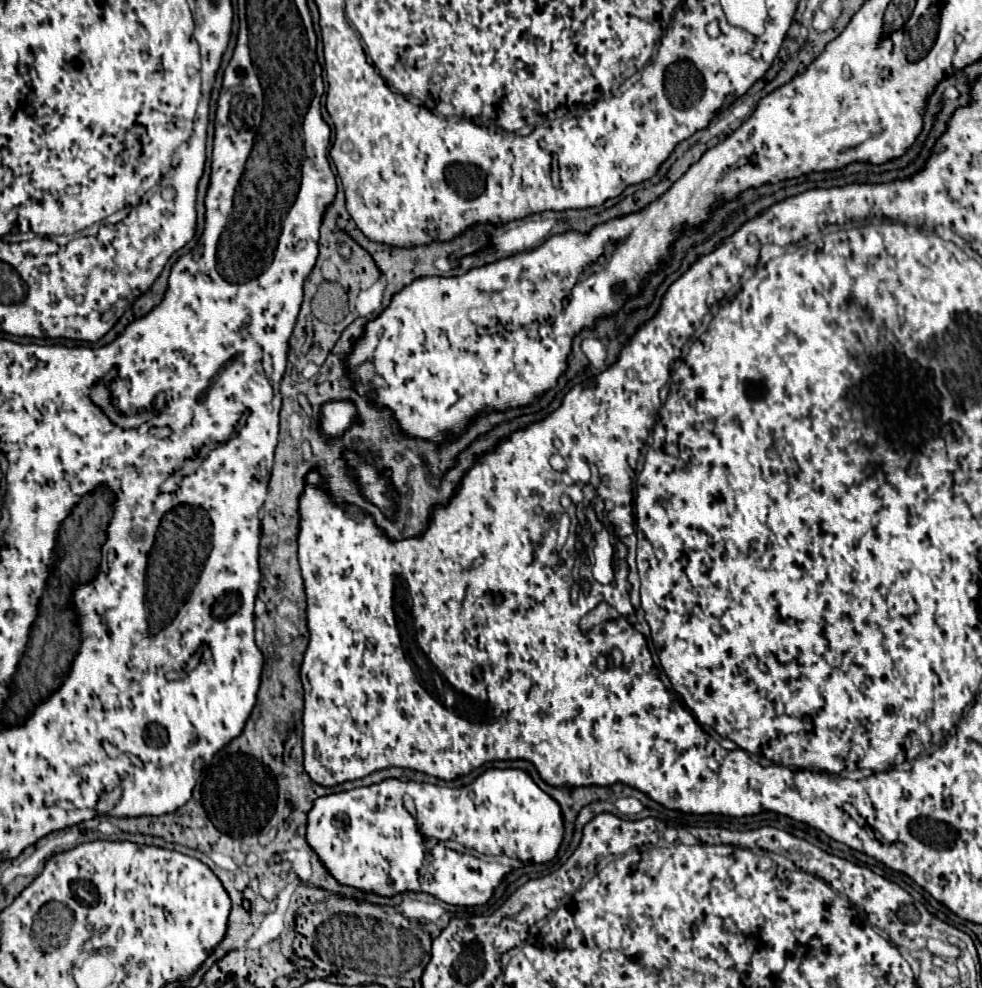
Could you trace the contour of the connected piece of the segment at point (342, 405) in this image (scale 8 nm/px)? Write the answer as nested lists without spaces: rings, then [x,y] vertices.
[[[328,402],[322,406],[322,432],[326,438],[342,436],[354,422],[356,408],[352,402]]]

